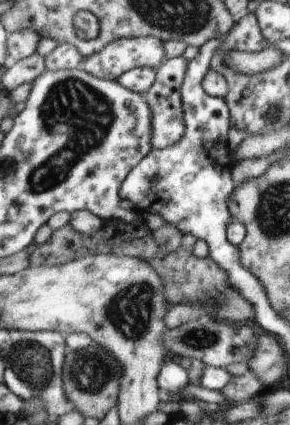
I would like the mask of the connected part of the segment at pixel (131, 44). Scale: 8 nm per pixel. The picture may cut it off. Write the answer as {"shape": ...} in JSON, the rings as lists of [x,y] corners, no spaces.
{"shape":[[[146,36],[119,38],[100,52],[83,58],[79,68],[96,78],[117,81],[133,68],[152,68],[157,71],[166,61],[166,41]]]}

